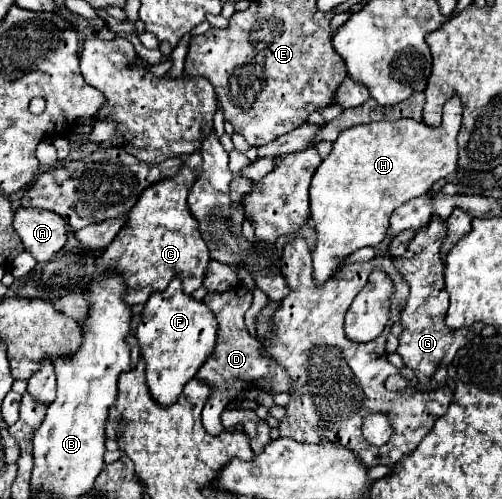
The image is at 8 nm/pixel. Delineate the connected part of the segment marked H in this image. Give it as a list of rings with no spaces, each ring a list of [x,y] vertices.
[[[452,97],[444,105],[444,119],[440,127],[428,127],[424,121],[414,119],[398,119],[398,121],[376,121],[366,125],[356,125],[338,135],[334,141],[332,153],[322,161],[316,169],[312,185],[310,185],[310,219],[316,229],[316,249],[312,251],[314,265],[314,281],[316,285],[324,285],[340,267],[342,259],[354,253],[360,247],[376,247],[384,241],[390,215],[394,209],[404,205],[406,201],[420,197],[430,191],[430,187],[456,171],[458,165],[458,145],[456,137],[462,123],[462,103],[458,97]]]

